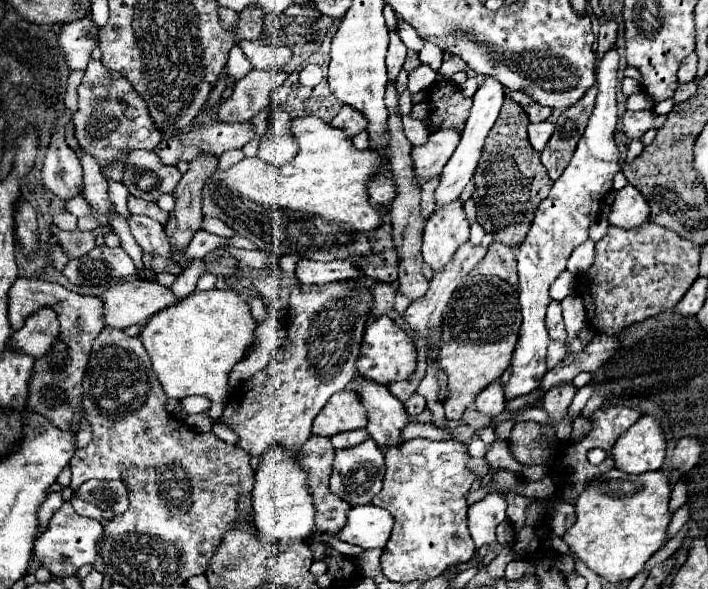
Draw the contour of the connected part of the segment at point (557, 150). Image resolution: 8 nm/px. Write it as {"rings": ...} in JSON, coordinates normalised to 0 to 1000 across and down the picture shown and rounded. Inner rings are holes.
{"rings":[[[839,143],[822,166],[822,173],[805,180],[805,187],[797,187],[782,214],[782,228],[774,238],[771,251],[766,255],[766,278],[771,282],[780,306],[785,306],[794,289],[805,278],[805,268],[811,265],[816,234],[822,231],[822,221],[828,217],[828,207],[839,187],[839,166],[845,163],[845,146]]]}

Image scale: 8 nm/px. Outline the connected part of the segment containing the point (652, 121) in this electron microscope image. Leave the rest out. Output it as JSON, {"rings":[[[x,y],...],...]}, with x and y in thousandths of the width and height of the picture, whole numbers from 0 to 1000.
{"rings":[[[884,187],[879,197],[879,224],[890,238],[895,238],[910,231],[921,217],[932,217],[938,207],[941,207],[941,197],[924,197],[921,187],[901,187],[901,190]]]}

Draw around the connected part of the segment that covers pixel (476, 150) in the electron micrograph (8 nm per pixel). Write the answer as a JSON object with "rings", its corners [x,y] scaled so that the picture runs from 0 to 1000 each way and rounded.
{"rings":[[[686,132],[684,143],[675,149],[675,156],[669,160],[669,177],[667,177],[667,187],[664,187],[664,197],[658,204],[658,214],[655,214],[655,224],[653,224],[653,238],[644,251],[644,258],[638,261],[638,268],[633,272],[633,278],[627,282],[627,292],[624,292],[624,309],[616,323],[616,346],[624,350],[624,346],[633,346],[638,343],[641,336],[650,333],[650,326],[655,323],[655,316],[664,309],[664,302],[669,299],[669,289],[672,289],[672,278],[678,272],[678,261],[681,261],[681,251],[684,251],[684,238],[692,224],[692,217],[698,214],[701,200],[703,200],[703,190],[706,190],[706,180],[712,173],[712,146],[706,146],[703,136],[698,132]]]}

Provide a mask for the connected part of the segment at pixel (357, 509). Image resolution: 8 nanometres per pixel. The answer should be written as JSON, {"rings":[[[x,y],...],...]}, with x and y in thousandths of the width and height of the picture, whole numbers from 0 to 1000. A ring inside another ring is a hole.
{"rings":[[[528,856],[500,859],[492,869],[489,890],[475,907],[475,913],[492,924],[503,924],[514,934],[542,930],[551,913],[554,890],[554,873],[542,862],[534,862]]]}

